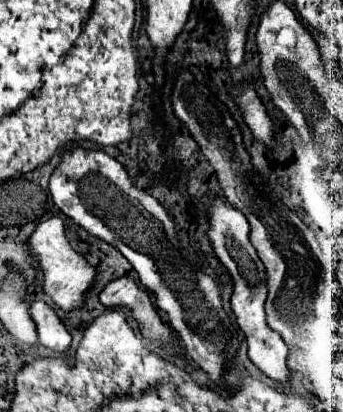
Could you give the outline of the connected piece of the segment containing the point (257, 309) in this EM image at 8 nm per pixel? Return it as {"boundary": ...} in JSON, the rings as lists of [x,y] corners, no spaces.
{"boundary":[[[211,197],[209,221],[211,221],[211,229],[209,229],[207,235],[211,239],[211,245],[213,245],[219,261],[231,273],[233,283],[235,283],[233,297],[231,297],[231,307],[233,307],[233,313],[237,317],[237,323],[239,323],[239,327],[245,333],[245,339],[249,343],[249,359],[265,375],[269,375],[273,381],[277,381],[279,385],[287,385],[289,379],[291,379],[291,369],[287,367],[289,347],[283,341],[283,337],[279,333],[275,333],[265,321],[267,277],[265,277],[263,263],[257,257],[257,251],[253,249],[253,245],[249,241],[249,223],[247,223],[247,219],[241,211],[233,209],[229,203],[221,201],[219,197]]]}

